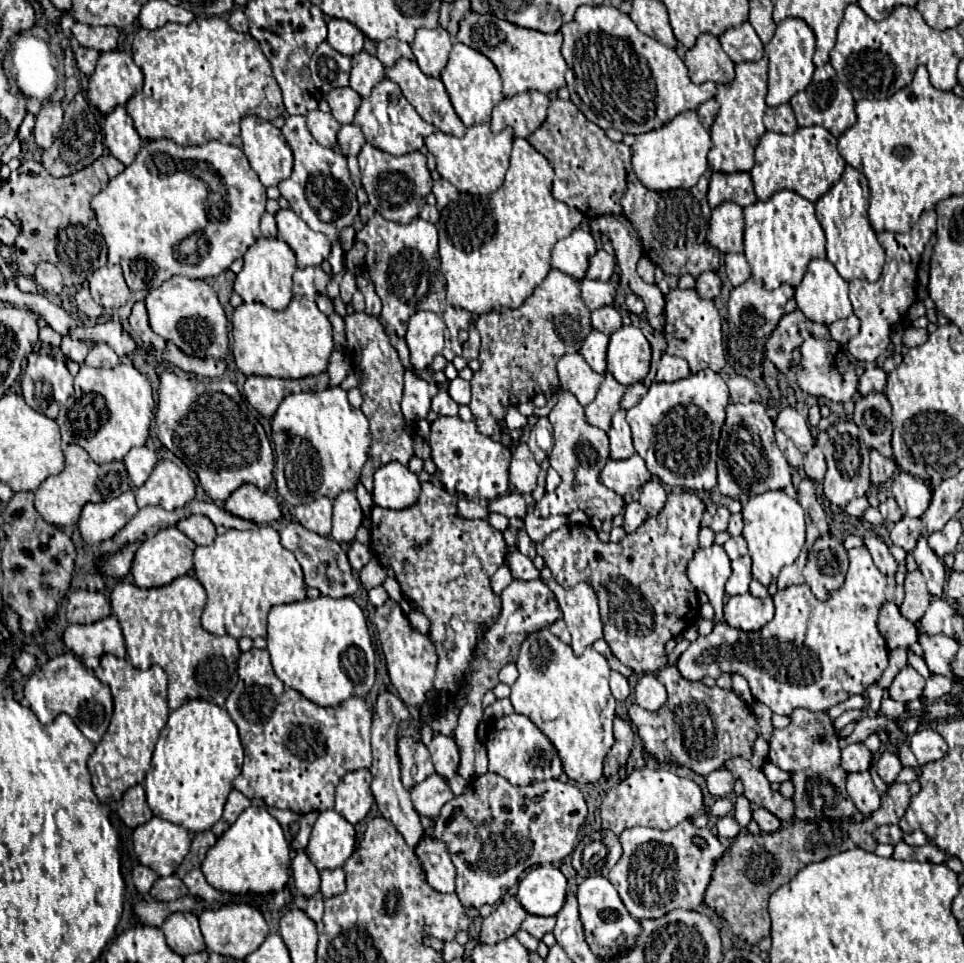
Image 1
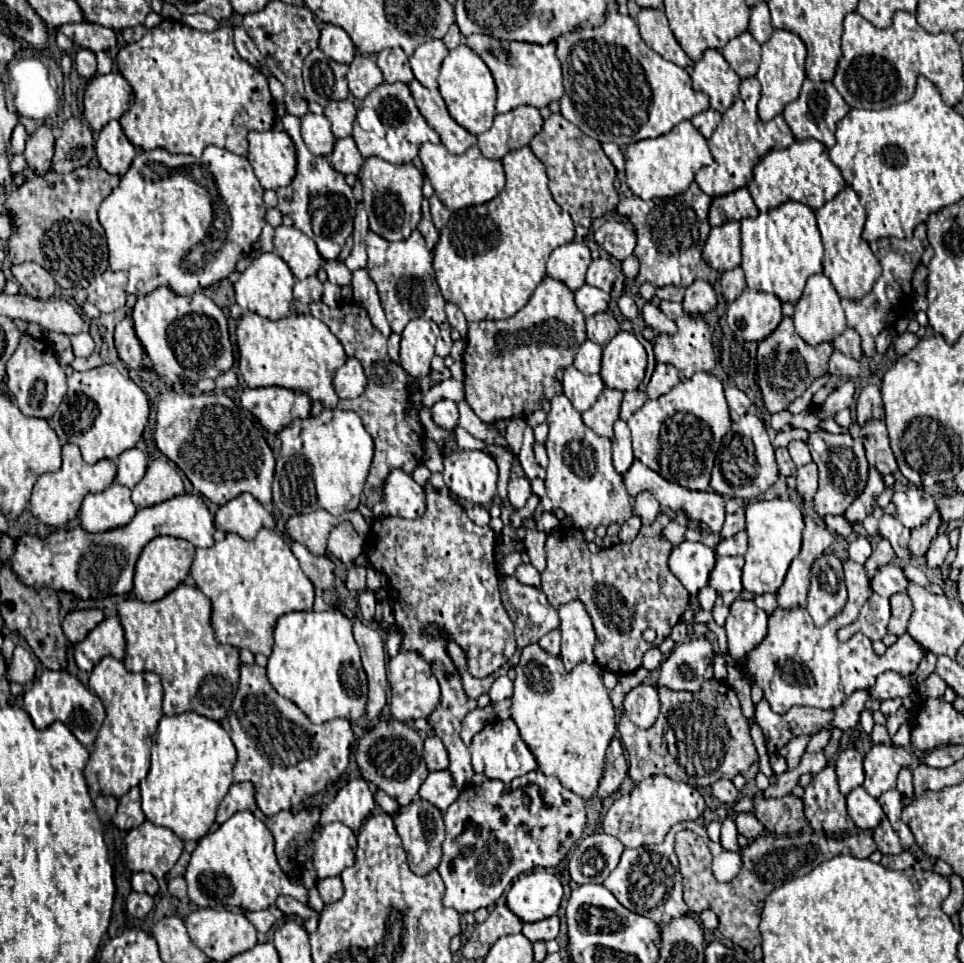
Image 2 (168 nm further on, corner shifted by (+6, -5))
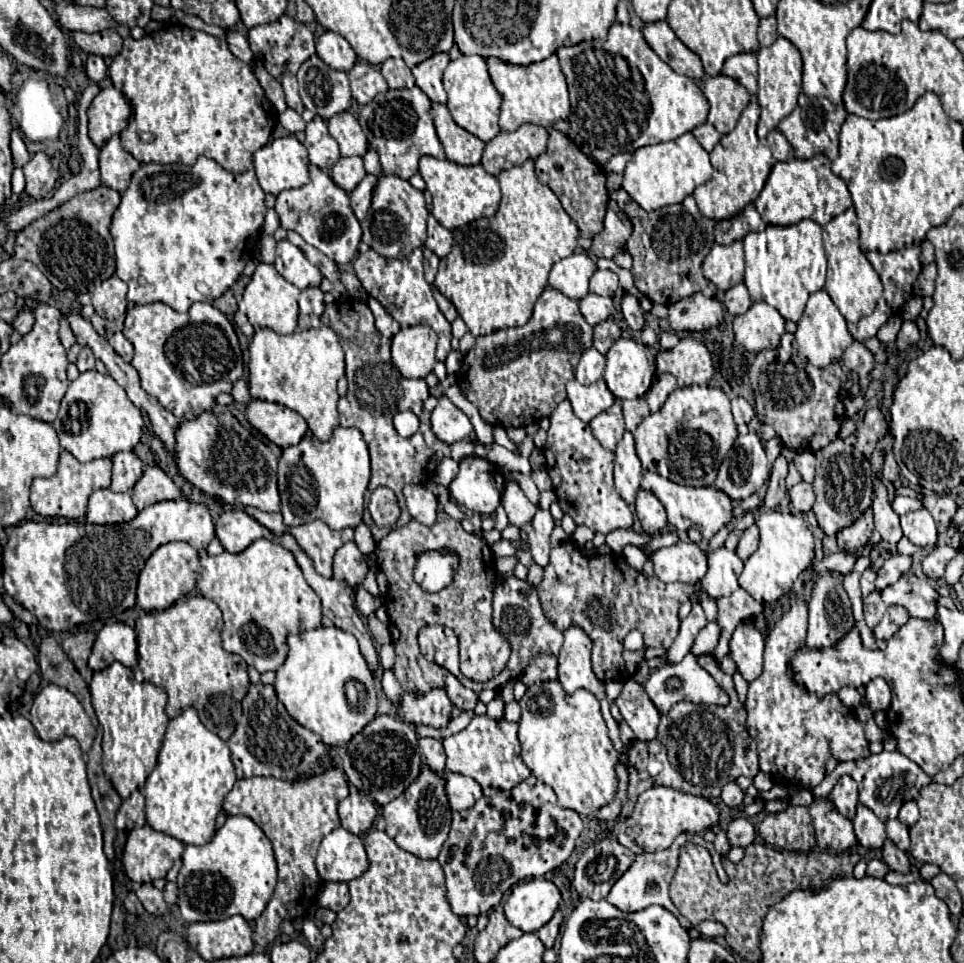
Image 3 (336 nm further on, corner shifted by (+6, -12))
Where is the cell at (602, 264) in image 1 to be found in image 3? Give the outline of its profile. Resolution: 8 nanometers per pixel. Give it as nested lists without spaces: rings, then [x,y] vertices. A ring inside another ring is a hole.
[[[596,270],[590,278],[590,292],[600,296],[614,296],[618,288],[618,276],[612,270]]]

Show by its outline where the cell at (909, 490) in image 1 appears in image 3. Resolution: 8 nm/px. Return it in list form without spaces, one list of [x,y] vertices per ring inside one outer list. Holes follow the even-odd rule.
[[[926,508],[908,512],[900,516],[900,524],[902,524],[902,532],[904,536],[914,542],[920,548],[926,546],[934,546],[936,544],[936,522],[932,518],[932,514]]]

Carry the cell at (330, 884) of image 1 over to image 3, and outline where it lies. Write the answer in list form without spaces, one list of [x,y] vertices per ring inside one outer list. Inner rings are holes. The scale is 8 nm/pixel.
[[[326,882],[320,888],[318,902],[320,902],[322,908],[328,908],[328,910],[334,910],[334,912],[342,910],[350,902],[350,894],[348,894],[346,882]]]

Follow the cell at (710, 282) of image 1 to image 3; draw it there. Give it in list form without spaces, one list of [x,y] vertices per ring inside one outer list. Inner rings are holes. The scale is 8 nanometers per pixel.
[[[702,292],[682,298],[668,308],[668,322],[670,328],[676,332],[708,330],[722,320],[722,304],[716,298],[704,296]]]

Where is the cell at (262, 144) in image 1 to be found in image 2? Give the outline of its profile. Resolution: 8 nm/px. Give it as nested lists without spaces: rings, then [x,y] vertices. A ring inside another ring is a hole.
[[[286,131],[248,133],[248,161],[264,189],[290,185],[296,175],[296,147]]]

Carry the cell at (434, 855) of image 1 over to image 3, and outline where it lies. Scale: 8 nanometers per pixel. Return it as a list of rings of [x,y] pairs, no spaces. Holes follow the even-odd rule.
[[[422,764],[422,774],[418,776],[418,782],[414,782],[414,786],[410,786],[410,790],[402,794],[402,798],[386,804],[382,808],[382,816],[386,820],[386,834],[390,834],[390,838],[394,838],[400,848],[418,858],[438,858],[442,844],[446,842],[450,832],[450,808],[442,790],[440,774],[434,774],[426,764]]]

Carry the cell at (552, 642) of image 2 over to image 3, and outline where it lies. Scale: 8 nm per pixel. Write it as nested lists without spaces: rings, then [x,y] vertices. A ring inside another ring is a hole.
[[[540,652],[536,654],[528,668],[524,670],[524,674],[520,676],[522,682],[542,682],[542,680],[554,680],[556,678],[556,666],[558,666],[558,658],[554,654],[546,654]]]

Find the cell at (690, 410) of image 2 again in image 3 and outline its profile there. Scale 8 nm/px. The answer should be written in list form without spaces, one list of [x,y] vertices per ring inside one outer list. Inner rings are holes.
[[[696,384],[676,388],[664,406],[646,416],[634,430],[636,454],[646,470],[658,472],[676,484],[694,488],[714,484],[716,470],[736,436],[736,424],[732,420],[728,396],[720,388]]]

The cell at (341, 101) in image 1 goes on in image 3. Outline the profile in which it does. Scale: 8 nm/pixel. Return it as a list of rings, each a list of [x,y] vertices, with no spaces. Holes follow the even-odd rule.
[[[340,112],[328,120],[328,130],[336,138],[342,156],[364,156],[368,150],[366,134],[362,132],[358,120],[348,114]]]

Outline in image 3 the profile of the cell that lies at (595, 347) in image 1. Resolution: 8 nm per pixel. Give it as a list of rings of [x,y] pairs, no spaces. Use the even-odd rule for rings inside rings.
[[[588,348],[576,366],[576,380],[580,384],[596,382],[602,378],[604,366],[606,366],[606,358],[596,348]]]

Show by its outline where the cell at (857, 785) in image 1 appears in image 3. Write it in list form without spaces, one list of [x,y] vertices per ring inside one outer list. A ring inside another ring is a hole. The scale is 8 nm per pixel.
[[[858,804],[856,806],[856,816],[852,818],[852,824],[854,824],[854,834],[856,834],[858,842],[866,850],[882,848],[882,842],[886,840],[884,822],[870,808]]]

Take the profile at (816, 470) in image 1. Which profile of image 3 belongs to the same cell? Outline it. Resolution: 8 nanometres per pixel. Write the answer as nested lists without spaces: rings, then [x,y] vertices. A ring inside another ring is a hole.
[[[802,480],[802,482],[798,482],[796,486],[792,486],[788,494],[790,494],[792,506],[794,506],[798,512],[806,514],[806,512],[812,510],[814,500],[816,500],[816,494],[814,494],[814,490],[812,490],[812,484],[808,484],[808,482]]]

